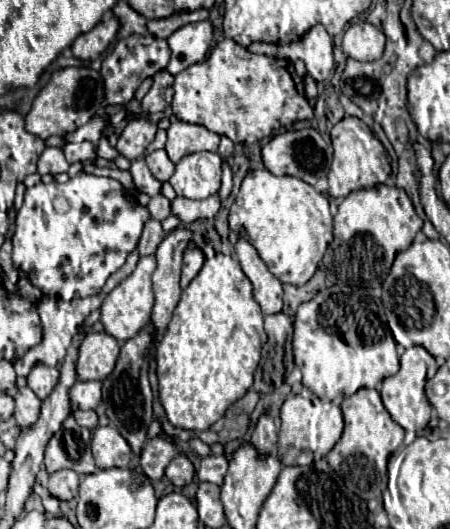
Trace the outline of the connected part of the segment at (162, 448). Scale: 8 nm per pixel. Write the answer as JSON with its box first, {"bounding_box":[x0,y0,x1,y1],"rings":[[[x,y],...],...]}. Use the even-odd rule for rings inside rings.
{"bounding_box":[140,438,176,480],"rings":[[[152,438],[142,448],[140,466],[150,480],[160,480],[164,476],[166,466],[176,456],[176,446],[166,438]]]}

